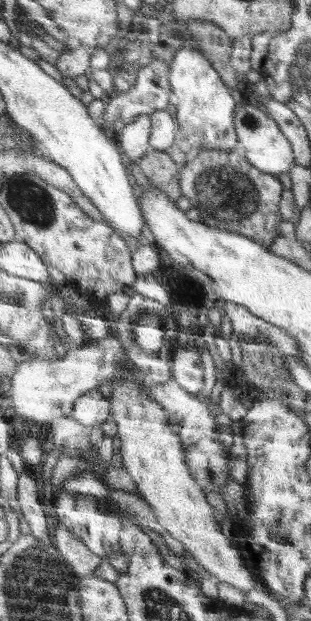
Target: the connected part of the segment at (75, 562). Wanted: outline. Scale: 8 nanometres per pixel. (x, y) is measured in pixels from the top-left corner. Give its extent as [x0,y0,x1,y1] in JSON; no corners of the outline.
[56,524,105,575]

